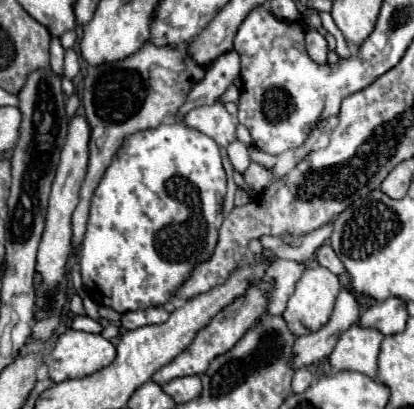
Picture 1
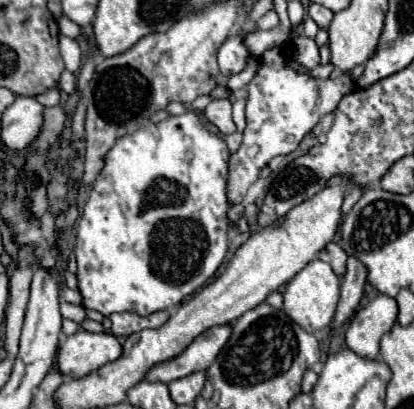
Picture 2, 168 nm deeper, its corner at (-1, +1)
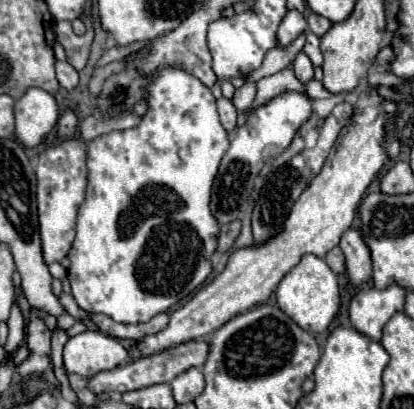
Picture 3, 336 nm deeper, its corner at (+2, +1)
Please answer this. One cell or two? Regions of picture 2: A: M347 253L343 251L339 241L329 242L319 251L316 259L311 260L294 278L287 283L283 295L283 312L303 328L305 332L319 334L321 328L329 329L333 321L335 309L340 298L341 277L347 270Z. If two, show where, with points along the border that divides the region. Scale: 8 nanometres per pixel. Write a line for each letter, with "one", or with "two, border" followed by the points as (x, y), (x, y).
A: two, border (316, 259), (325, 261), (340, 278)

